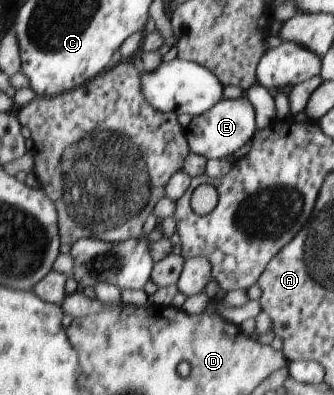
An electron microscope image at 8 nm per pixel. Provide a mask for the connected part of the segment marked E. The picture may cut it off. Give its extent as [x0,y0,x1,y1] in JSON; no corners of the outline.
[184,95,255,160]

